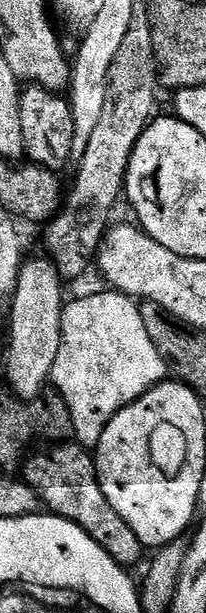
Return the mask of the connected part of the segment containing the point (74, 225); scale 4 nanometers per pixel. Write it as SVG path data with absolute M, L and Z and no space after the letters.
M136 20L110 65L102 116L99 117L94 132L90 134L86 150L78 158L80 167L76 170L72 194L76 198L88 198L88 214L75 214L74 211L65 209L43 227L47 257L55 263L65 279L78 277L87 268L88 257L92 253L93 257L105 241L108 206L115 204L116 197L121 197L128 160L137 140L148 129L157 113L156 90L158 91L158 75L152 47L152 30L147 21Z

